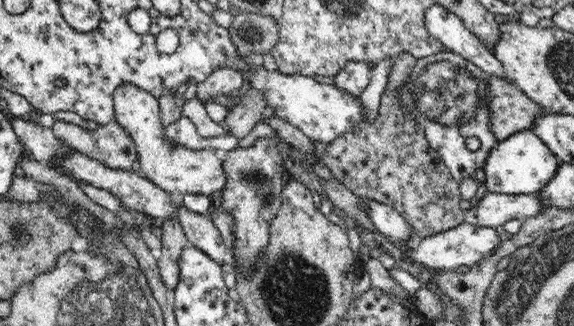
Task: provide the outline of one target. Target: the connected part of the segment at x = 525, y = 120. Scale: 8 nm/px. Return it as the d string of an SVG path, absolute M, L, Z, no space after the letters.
M489 76L485 99L491 113L491 132L502 141L513 133L530 130L540 114L550 114L510 80Z

